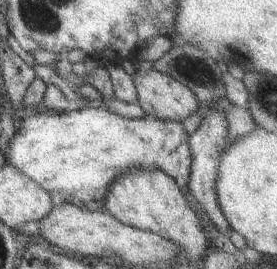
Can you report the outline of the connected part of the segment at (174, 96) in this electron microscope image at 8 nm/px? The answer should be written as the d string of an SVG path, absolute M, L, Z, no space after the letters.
M155 68L132 74L138 103L150 117L182 122L202 110L197 96L175 78Z

